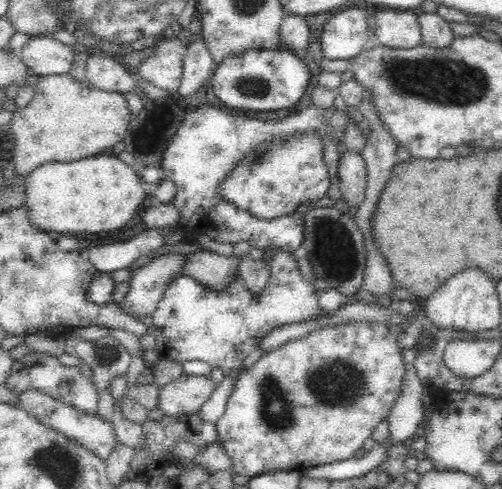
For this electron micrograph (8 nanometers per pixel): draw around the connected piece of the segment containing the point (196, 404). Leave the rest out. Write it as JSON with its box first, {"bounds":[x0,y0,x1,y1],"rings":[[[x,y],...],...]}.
{"bounds":[157,374,215,417],"rings":[[[182,374],[180,378],[159,387],[157,408],[172,417],[194,414],[199,412],[215,388],[211,377]]]}

